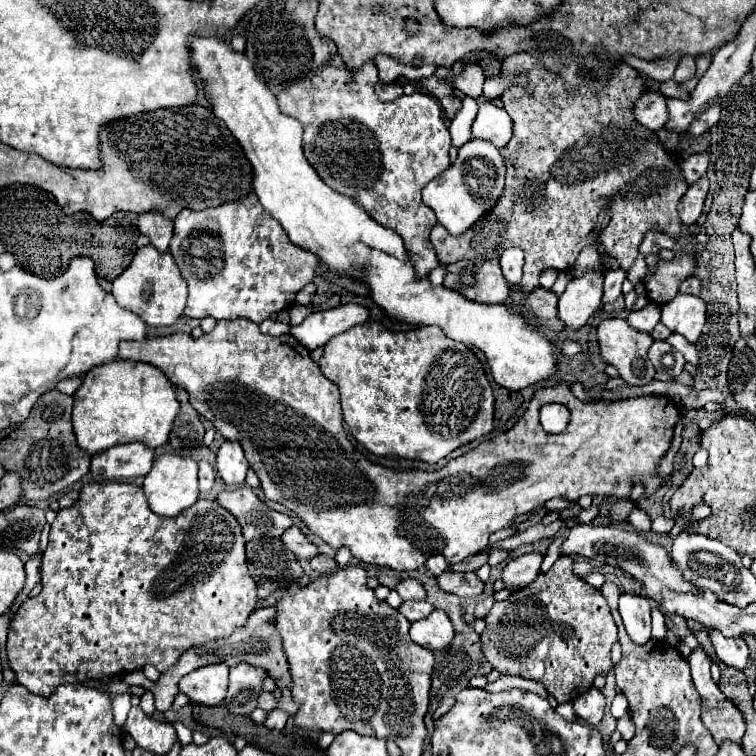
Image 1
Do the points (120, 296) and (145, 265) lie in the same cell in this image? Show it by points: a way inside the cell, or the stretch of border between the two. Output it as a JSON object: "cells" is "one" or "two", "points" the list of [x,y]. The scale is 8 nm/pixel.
{"cells":"one","points":[[130,278]]}

